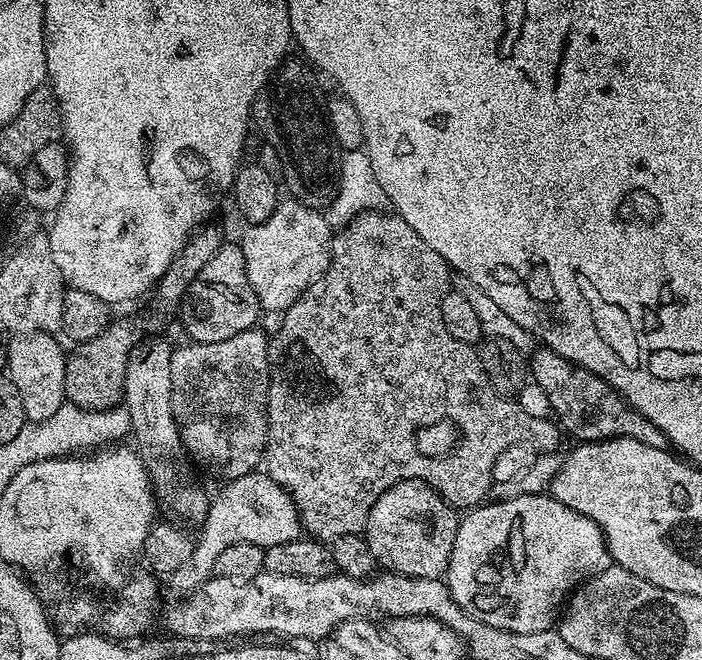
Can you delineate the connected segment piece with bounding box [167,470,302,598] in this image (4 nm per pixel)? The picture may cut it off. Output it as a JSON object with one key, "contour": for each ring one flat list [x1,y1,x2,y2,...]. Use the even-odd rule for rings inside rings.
{"contour":[[257,470,228,480,225,485,218,498,213,497,209,503,206,517,199,527,200,536,197,535,195,539,196,546,189,561,167,577,171,592,178,598,192,593,215,575,214,562,227,546,249,542,250,545,258,545,265,549,295,540,301,535,296,504,289,493,270,479,267,473]]}

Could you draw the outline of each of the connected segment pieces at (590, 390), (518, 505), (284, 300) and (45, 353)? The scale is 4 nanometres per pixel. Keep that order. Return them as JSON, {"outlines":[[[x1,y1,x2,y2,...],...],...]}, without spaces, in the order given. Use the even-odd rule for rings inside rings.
{"outlines":[[[537,347,530,357,530,376,535,384,542,386,546,398,550,398,552,416,558,421,559,427,567,435,569,432,577,436,577,441,638,438,646,442,646,446,665,447,664,435,645,416,634,411,620,393,598,378,598,374,562,358,554,349]],[[530,492,527,494,515,494,509,500,500,500,497,504,481,503,473,507,469,516,465,515,458,526,458,536,454,538,454,548,450,550,450,562,446,573,446,583,454,602,462,611,469,616,477,619,482,624,489,624,498,630,506,630,514,634,538,634,539,632,549,631,557,623,558,613,562,605,567,601,569,595,576,591,586,580,592,579,602,570,610,566,610,557,608,554,608,543,604,540,602,530,586,514,580,514,570,506,558,502,551,494,541,494,539,492]],[[284,198,277,204,274,214,266,218,266,222,253,224,247,230,249,232,245,234,244,240,239,241,246,262,246,278,258,298,261,309,265,313,282,314,327,270,328,264,332,261,333,225,321,209]],[[37,332,34,336,13,335,8,344,8,369,6,375,14,382,18,390,18,398,22,398,22,410,25,421,37,424,46,418,54,418,60,407,66,403,64,393,64,379,66,378,66,348,56,341,55,335,46,332]]]}

